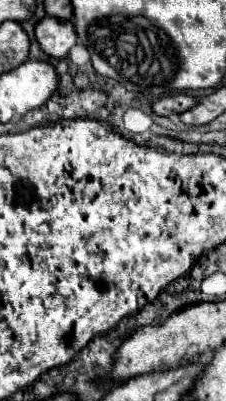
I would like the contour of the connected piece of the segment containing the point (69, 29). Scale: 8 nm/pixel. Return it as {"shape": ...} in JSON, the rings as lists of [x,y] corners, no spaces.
{"shape":[[[45,16],[35,26],[35,38],[39,42],[39,48],[51,56],[51,58],[65,58],[67,52],[77,44],[73,22],[69,20],[51,20],[51,16]]]}

